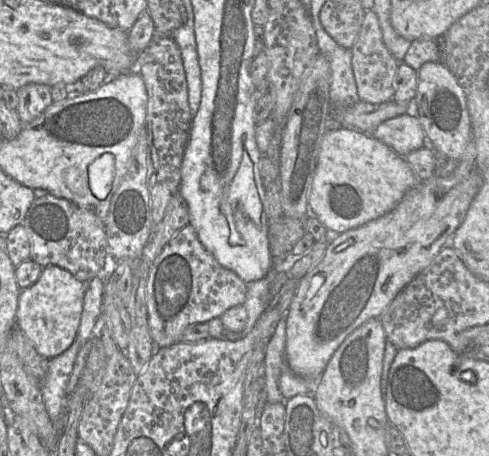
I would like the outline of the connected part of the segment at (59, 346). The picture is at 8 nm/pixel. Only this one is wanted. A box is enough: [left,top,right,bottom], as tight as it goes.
[16,265,86,359]

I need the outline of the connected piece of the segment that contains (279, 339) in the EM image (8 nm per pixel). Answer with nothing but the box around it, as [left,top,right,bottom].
[264,318,286,404]

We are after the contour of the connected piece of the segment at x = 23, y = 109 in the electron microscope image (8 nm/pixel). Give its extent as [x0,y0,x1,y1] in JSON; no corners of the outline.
[16,84,53,125]

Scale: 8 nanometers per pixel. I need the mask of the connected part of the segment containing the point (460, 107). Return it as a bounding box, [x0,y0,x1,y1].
[407,61,472,161]

